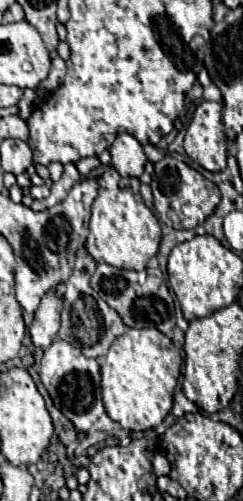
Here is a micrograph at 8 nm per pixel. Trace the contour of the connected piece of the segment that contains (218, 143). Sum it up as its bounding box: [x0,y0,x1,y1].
[184,102,226,172]

